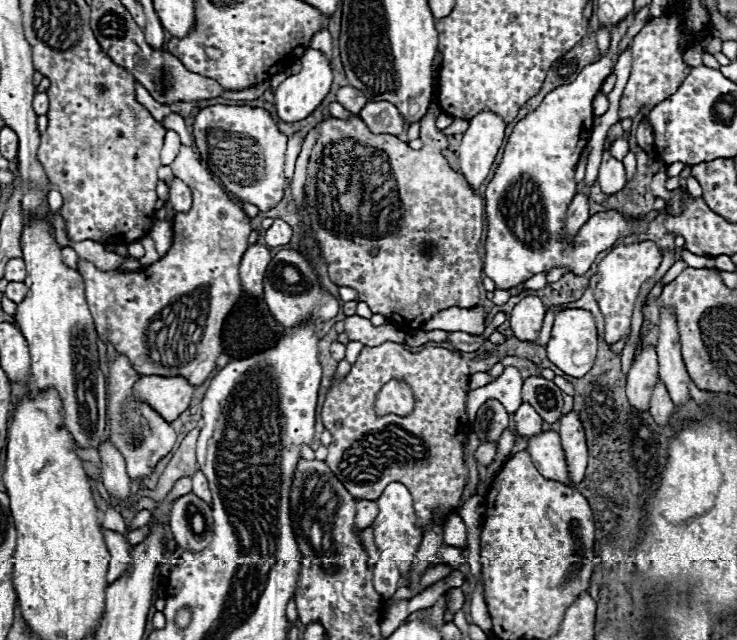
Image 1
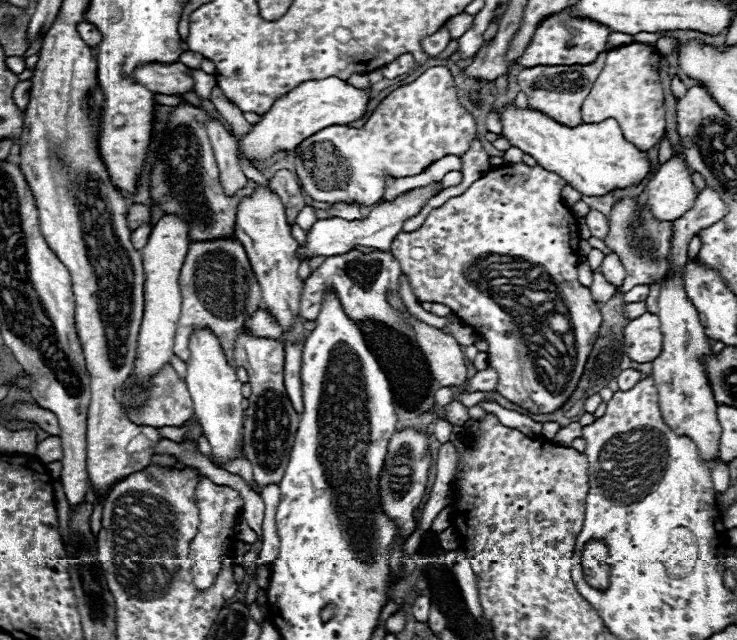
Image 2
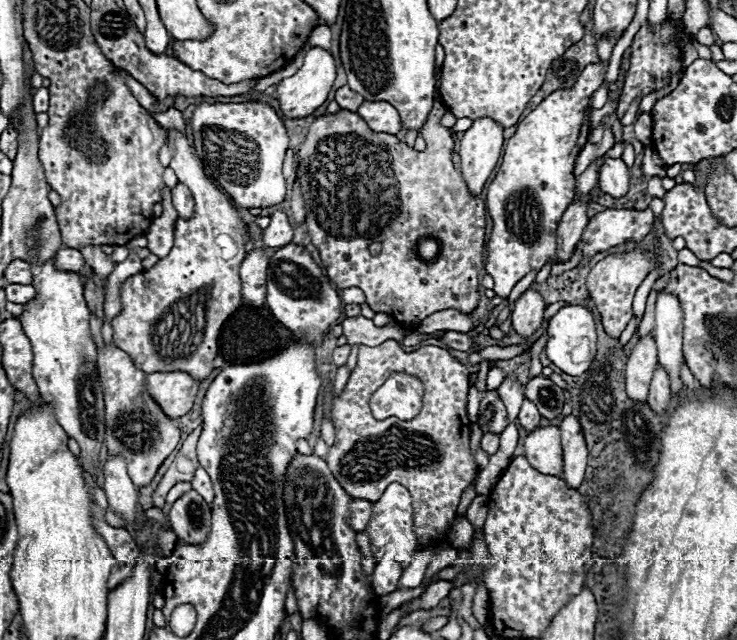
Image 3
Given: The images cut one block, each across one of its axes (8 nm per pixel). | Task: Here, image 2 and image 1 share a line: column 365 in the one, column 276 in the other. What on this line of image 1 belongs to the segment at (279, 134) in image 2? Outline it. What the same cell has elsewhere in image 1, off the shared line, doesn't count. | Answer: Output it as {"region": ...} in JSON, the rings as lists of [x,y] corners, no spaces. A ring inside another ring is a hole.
{"region":[[[308,48],[300,60],[302,60],[302,70],[286,78],[274,92],[276,114],[282,122],[298,122],[310,116],[320,106],[320,102],[324,100],[324,96],[330,92],[332,86],[332,68],[320,50]]]}

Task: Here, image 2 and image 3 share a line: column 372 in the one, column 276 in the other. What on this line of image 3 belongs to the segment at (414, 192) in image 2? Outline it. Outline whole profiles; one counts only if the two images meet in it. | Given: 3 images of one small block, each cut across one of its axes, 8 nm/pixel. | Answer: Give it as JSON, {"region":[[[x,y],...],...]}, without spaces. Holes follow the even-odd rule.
{"region":[[[276,210],[270,216],[270,226],[264,230],[262,240],[268,248],[282,248],[292,242],[292,226],[284,210]]]}

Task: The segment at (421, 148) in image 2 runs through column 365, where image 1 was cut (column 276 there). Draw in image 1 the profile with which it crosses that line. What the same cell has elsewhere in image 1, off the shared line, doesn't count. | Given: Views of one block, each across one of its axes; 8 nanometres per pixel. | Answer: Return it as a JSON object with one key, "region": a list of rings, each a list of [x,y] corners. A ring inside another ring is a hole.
{"region":[[[208,106],[198,112],[192,134],[202,162],[222,180],[228,192],[258,206],[260,212],[274,208],[284,198],[284,154],[288,138],[278,130],[268,112],[250,106]]]}

